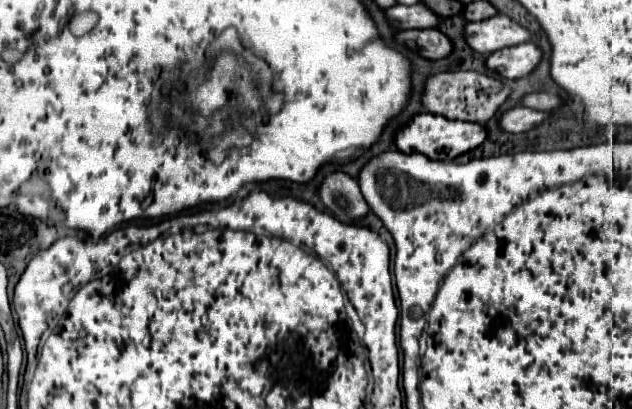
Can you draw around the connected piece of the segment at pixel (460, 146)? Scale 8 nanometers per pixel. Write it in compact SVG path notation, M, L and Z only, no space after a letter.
M429 112L415 114L405 126L395 132L395 146L405 152L421 152L431 160L453 160L455 156L477 148L487 138L487 132L481 124L459 122L459 120L445 120L445 116L433 116Z

